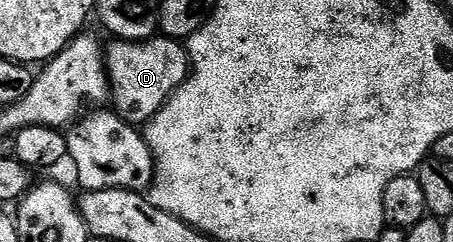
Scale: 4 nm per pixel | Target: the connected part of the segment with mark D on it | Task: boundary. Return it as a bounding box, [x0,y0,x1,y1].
[106,37,189,125]

